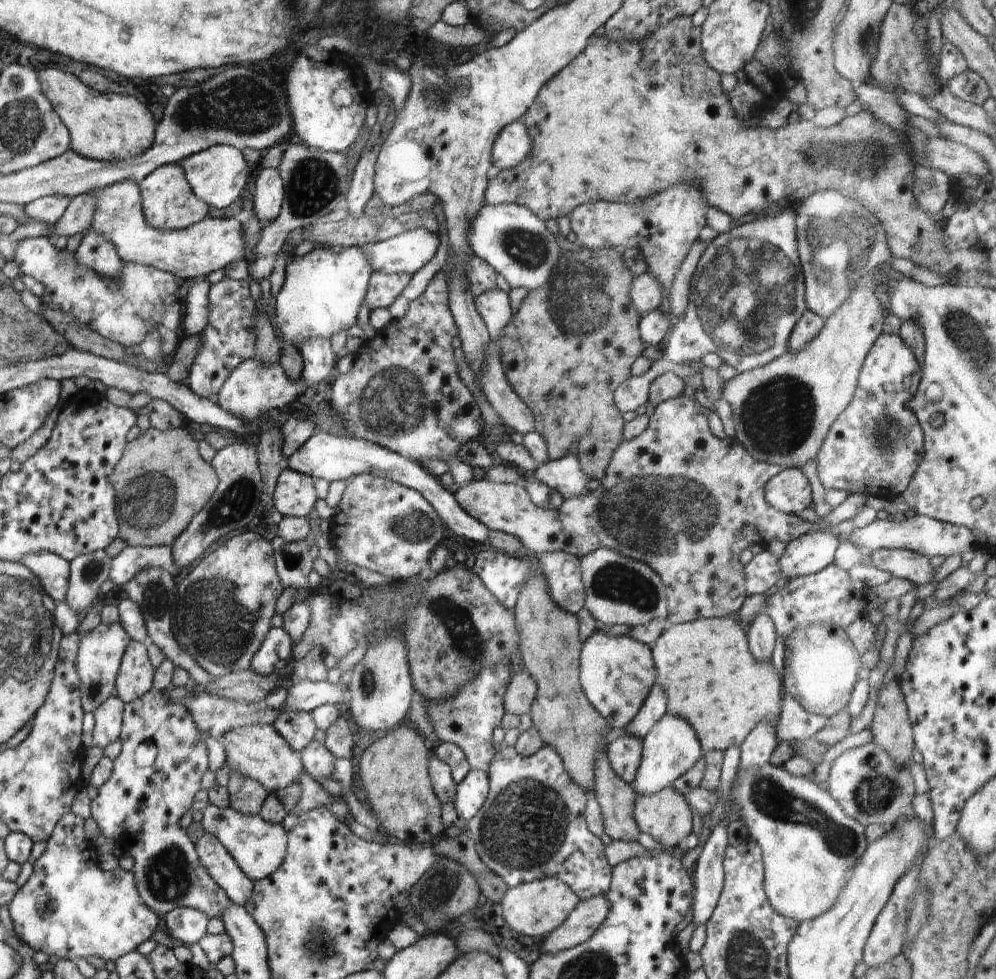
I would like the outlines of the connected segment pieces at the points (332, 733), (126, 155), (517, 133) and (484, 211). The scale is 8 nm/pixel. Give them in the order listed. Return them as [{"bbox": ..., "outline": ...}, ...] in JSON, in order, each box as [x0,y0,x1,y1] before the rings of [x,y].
[{"bbox":[323,716,358,759],"outline":[[[340,716],[330,728],[326,728],[323,742],[326,750],[335,758],[351,759],[358,735],[348,720]]]},{"bbox":[38,68,154,161],"outline":[[[50,68],[38,70],[42,94],[70,132],[70,148],[75,154],[96,161],[124,161],[138,158],[154,144],[154,120],[150,110],[134,96],[103,94],[84,86],[76,76]]]},{"bbox":[492,120,532,170],"outline":[[[520,120],[514,121],[498,134],[492,148],[492,165],[506,170],[522,164],[532,152],[532,138]]]},{"bbox":[468,203,561,293],"outline":[[[484,203],[480,212],[470,222],[468,231],[468,242],[470,242],[473,255],[482,258],[492,269],[496,270],[497,274],[501,274],[510,288],[526,288],[528,293],[532,290],[540,290],[542,286],[550,282],[554,266],[561,258],[561,248],[556,237],[546,229],[545,222],[540,220],[534,212],[516,204],[492,206]]]}]

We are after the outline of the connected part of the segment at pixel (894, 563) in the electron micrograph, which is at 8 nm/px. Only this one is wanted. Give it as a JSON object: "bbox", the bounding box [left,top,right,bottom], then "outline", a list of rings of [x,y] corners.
{"bbox":[870,549,935,587],"outline":[[[879,549],[870,556],[871,566],[890,572],[893,577],[906,579],[918,587],[931,582],[935,573],[930,559],[914,551]]]}

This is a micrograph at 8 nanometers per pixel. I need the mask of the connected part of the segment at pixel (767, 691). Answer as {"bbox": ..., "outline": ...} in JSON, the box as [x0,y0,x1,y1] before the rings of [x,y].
{"bbox":[651,617,782,754],"outline":[[[736,617],[701,618],[689,623],[668,624],[651,649],[656,668],[655,683],[664,688],[668,698],[665,714],[682,718],[692,726],[704,754],[740,747],[756,724],[779,718],[782,681],[771,662],[758,662],[752,656],[745,632],[745,626]]]}

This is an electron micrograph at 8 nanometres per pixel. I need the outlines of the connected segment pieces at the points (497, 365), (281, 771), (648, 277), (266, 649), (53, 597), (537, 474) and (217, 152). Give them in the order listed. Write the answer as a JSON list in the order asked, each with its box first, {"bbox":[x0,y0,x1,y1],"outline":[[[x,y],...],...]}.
[{"bbox":[479,340,535,436],"outline":[[[494,340],[488,344],[486,370],[480,376],[479,386],[496,414],[502,418],[503,426],[524,436],[535,431],[535,417],[514,393],[506,378],[500,343],[500,340]]]},{"bbox":[220,724,303,794],"outline":[[[270,724],[230,730],[222,736],[220,742],[225,749],[225,764],[231,768],[231,771],[240,772],[242,776],[262,784],[269,794],[276,790],[284,790],[290,784],[300,781],[303,772],[300,752],[288,746],[288,742]]]},{"bbox":[629,273,669,316],"outline":[[[644,273],[633,278],[629,298],[632,306],[642,316],[659,309],[665,301],[668,301],[668,297],[669,292],[660,286],[660,282],[652,274]]]},{"bbox":[250,628,293,675],"outline":[[[271,628],[260,650],[251,660],[250,669],[260,675],[280,674],[292,660],[293,641],[282,628]]]},{"bbox":[18,550,71,605],"outline":[[[38,550],[34,554],[22,556],[18,563],[28,567],[41,580],[52,605],[65,601],[66,594],[69,592],[71,567],[62,556],[46,550]]]},{"bbox":[534,453,590,500],"outline":[[[571,453],[565,458],[551,460],[534,472],[534,478],[556,491],[560,500],[580,498],[588,494],[590,478],[584,474],[578,458]]]},{"bbox":[179,145,255,209],"outline":[[[227,145],[206,148],[189,158],[184,158],[179,165],[183,168],[195,196],[206,202],[208,207],[218,209],[228,207],[240,198],[255,173],[249,169],[242,152],[234,146]]]}]

